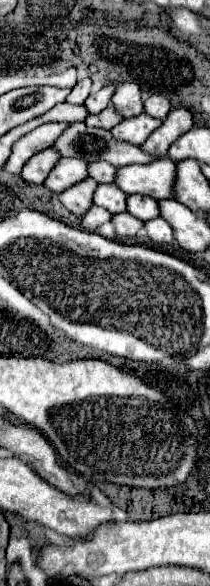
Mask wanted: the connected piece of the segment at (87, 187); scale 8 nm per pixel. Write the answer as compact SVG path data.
M86 178L86 182L78 182L78 186L68 188L66 192L60 194L60 202L76 216L84 216L90 206L94 204L94 192L98 188L98 182L94 182L92 178Z

